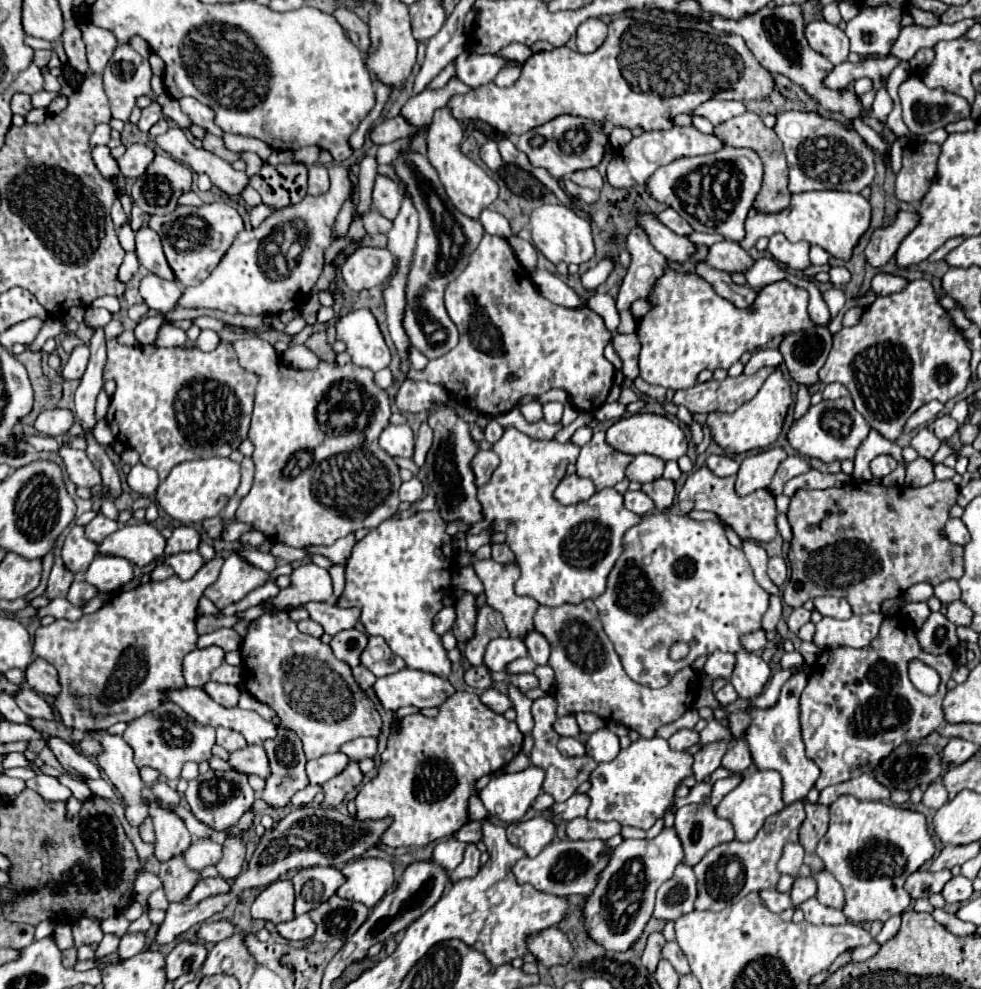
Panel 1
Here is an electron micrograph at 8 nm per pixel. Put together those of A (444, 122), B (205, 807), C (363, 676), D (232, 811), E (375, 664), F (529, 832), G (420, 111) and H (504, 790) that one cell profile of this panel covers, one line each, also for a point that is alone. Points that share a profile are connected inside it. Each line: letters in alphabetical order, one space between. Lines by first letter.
A
B D
C
E
F
G
H

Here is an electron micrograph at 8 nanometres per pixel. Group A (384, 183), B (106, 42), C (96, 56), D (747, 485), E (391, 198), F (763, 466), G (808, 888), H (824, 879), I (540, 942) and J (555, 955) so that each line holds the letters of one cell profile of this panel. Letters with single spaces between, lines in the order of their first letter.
A E
B C
D F
G
H
I J

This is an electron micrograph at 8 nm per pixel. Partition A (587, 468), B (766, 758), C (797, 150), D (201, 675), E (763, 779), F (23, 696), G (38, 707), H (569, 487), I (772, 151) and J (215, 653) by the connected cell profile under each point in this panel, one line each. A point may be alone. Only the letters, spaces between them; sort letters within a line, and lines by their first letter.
A
B
C
D J
E
F G
H
I

